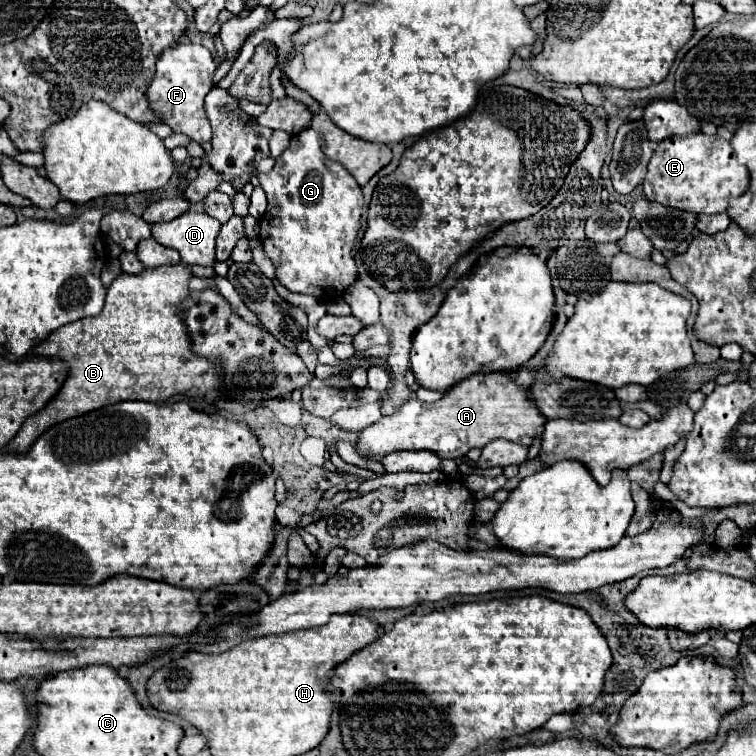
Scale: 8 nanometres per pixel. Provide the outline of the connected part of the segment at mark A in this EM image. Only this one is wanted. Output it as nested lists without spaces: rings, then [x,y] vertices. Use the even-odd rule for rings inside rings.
[[[487,373],[471,375],[453,385],[439,401],[425,403],[409,399],[395,409],[393,415],[383,415],[377,423],[361,429],[353,449],[371,461],[381,461],[393,451],[435,451],[443,459],[465,457],[471,447],[485,447],[493,439],[509,439],[521,445],[531,445],[533,437],[543,431],[545,417],[529,403],[527,391],[515,385],[513,375]]]

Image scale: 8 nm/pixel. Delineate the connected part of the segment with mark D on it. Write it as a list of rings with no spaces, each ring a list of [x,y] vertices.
[[[187,211],[173,221],[155,223],[153,239],[165,247],[177,249],[185,265],[213,265],[215,263],[215,237],[221,223],[205,213]]]

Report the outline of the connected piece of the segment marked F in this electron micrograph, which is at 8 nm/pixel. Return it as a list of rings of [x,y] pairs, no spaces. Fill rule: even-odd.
[[[179,43],[173,49],[165,51],[157,61],[157,73],[149,85],[149,105],[153,111],[163,115],[175,133],[183,133],[197,143],[209,143],[211,125],[205,115],[205,95],[213,89],[213,75],[217,71],[217,61],[211,51],[195,43]]]

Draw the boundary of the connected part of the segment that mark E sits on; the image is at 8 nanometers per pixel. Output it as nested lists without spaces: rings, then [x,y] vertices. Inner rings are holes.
[[[705,133],[673,135],[657,143],[643,181],[645,197],[681,211],[691,213],[723,213],[731,199],[743,195],[749,187],[749,171],[741,165],[731,149],[731,143]]]

